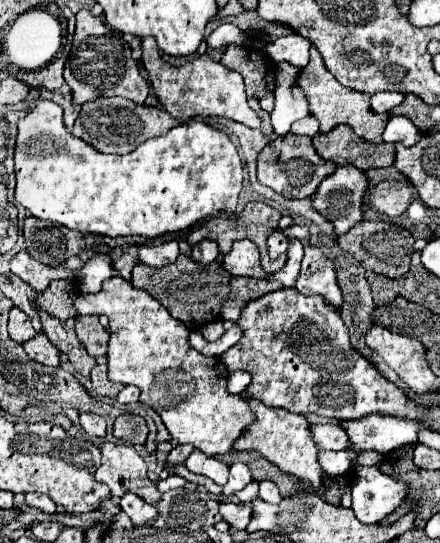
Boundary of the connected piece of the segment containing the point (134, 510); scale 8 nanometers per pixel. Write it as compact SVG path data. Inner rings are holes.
M126 493L122 499L120 499L120 507L122 511L132 519L134 525L146 525L148 521L152 521L154 517L158 517L158 511L156 507L144 503L138 495L134 493Z

